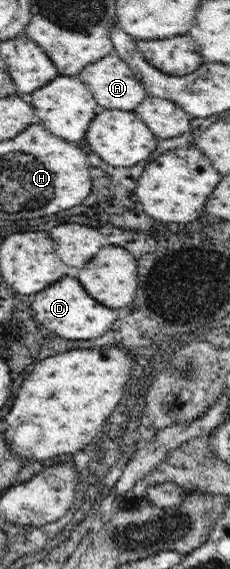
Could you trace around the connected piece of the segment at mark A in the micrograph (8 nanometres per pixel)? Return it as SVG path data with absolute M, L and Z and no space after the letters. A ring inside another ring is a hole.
M118 54L105 55L77 75L88 84L97 105L106 110L134 111L148 95L147 89Z

